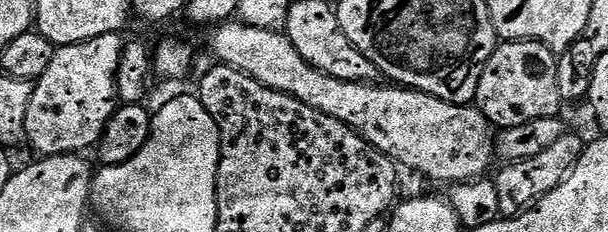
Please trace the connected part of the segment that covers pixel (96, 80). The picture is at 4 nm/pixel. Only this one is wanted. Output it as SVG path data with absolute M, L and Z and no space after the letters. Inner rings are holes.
M111 33L57 48L50 67L46 67L46 75L35 82L30 107L26 107L24 136L36 155L41 158L80 155L91 145L99 146L104 128L118 108L116 72L126 44L122 38L120 33Z

